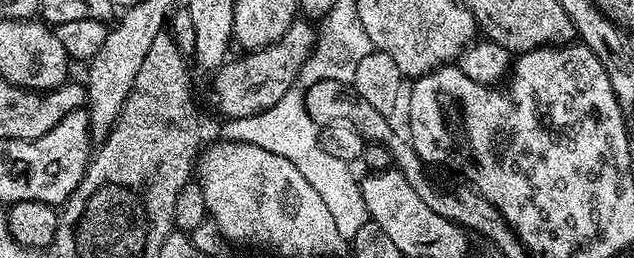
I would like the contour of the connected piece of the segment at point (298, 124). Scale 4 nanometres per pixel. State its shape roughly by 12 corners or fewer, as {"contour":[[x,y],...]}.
{"contour":[[296,85],[222,138],[297,165],[341,237],[369,221],[352,164],[321,149]]}

